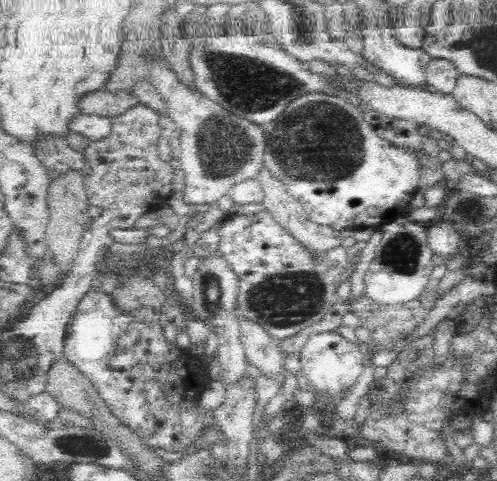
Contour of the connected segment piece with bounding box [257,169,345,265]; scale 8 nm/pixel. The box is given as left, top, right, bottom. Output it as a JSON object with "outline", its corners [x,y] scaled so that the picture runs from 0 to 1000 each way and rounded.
{"outline":[[[535,351],[523,358],[517,374],[527,383],[527,393],[531,393],[533,410],[527,422],[533,428],[533,437],[555,455],[555,462],[571,474],[571,478],[579,480],[579,484],[592,493],[592,499],[608,511],[608,518],[626,534],[632,549],[652,549],[656,536],[660,536],[660,524],[668,524],[672,516],[684,511],[694,484],[674,480],[668,472],[658,472],[624,457],[622,447],[606,424],[600,422],[596,414],[590,414],[569,393],[569,385],[559,374],[549,372]]]}

